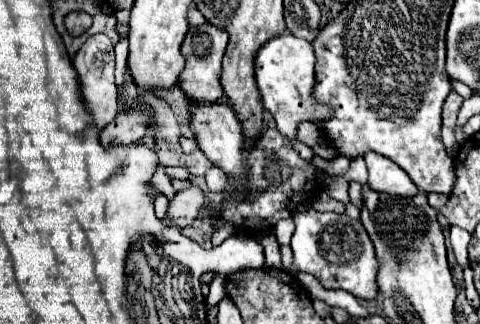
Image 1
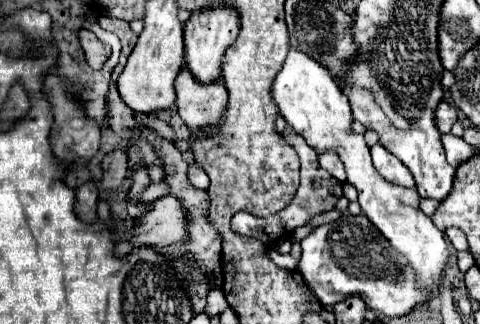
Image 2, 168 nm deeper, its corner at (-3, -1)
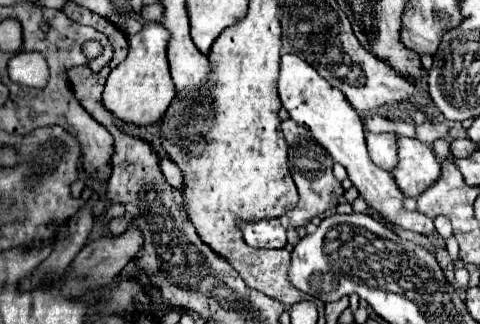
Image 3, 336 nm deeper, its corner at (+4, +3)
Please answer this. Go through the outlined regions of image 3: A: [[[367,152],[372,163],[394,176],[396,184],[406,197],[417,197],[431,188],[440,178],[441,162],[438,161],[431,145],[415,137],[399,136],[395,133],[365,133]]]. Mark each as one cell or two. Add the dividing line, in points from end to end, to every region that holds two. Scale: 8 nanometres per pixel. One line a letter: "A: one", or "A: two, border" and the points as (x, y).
A: two, border (396, 135), (395, 143), (398, 166), (391, 173)

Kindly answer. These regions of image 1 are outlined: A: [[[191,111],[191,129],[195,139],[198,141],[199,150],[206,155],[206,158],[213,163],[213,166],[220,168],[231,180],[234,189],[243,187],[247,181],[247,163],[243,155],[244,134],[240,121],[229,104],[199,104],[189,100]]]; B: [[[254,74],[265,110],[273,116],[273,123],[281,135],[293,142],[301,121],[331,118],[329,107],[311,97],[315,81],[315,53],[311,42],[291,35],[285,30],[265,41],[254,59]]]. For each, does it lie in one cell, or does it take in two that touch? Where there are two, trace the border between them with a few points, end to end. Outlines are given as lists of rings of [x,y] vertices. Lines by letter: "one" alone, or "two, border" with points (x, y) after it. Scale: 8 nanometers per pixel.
A: one
B: one

